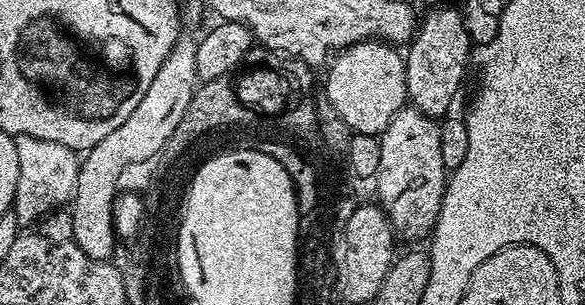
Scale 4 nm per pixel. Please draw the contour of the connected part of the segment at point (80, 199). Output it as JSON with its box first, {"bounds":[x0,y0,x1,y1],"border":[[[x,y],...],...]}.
{"bounds":[71,37,199,260],"border":[[[185,37],[178,38],[173,44],[171,53],[159,65],[155,79],[147,85],[147,93],[135,105],[135,109],[117,129],[111,129],[99,145],[84,152],[80,160],[81,168],[77,178],[77,188],[71,200],[73,216],[72,242],[83,249],[89,257],[108,260],[115,246],[115,220],[113,218],[113,203],[119,196],[117,182],[126,178],[127,169],[141,164],[141,155],[149,155],[149,151],[157,151],[161,147],[161,139],[175,131],[183,119],[191,103],[193,93],[199,86],[197,70],[195,69],[195,53],[197,43],[188,43]]]}

